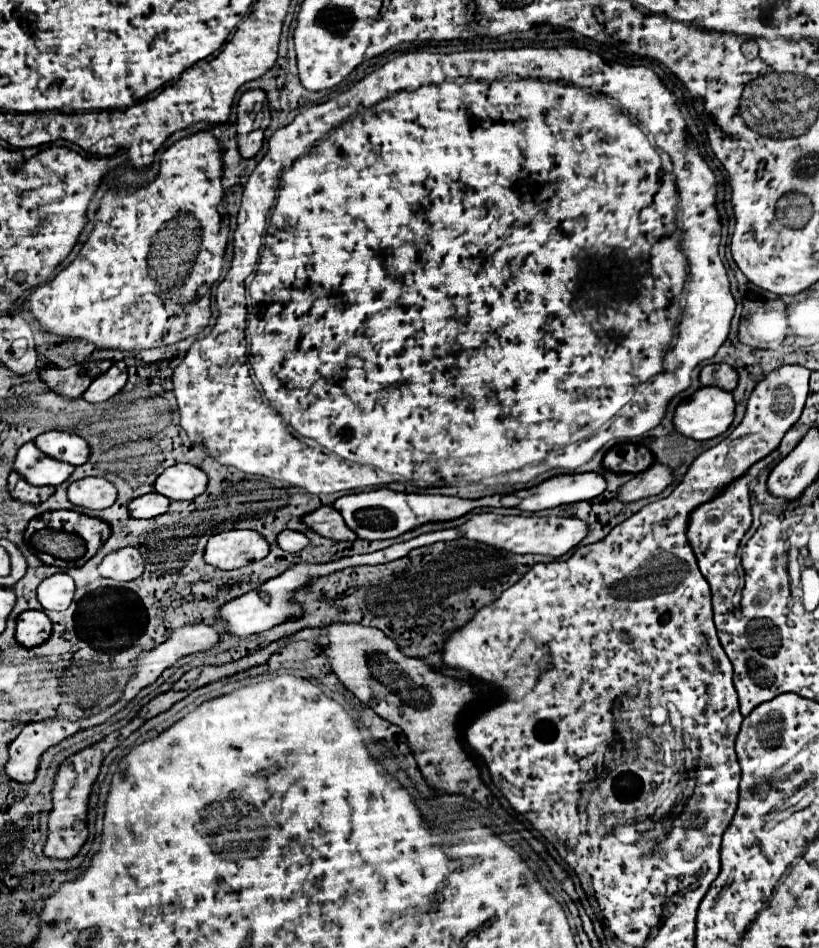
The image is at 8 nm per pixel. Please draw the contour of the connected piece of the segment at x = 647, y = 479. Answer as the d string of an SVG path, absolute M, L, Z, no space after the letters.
M654 464L646 472L636 474L628 484L624 484L618 492L618 500L622 502L634 502L640 498L656 496L664 488L668 488L674 482L674 472L670 466Z

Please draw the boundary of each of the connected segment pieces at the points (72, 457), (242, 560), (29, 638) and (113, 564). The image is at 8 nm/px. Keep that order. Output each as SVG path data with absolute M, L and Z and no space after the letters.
M64 430L44 432L34 442L44 454L62 462L70 462L74 466L82 466L90 458L88 442L72 432L64 432Z
M228 530L210 536L204 560L222 570L242 568L254 560L266 558L270 544L256 530Z
M26 610L18 616L16 624L16 640L26 646L40 646L52 634L52 620L40 610Z
M122 548L118 552L112 552L104 558L104 562L98 566L98 572L112 580L136 580L144 572L144 558L140 550L136 548Z

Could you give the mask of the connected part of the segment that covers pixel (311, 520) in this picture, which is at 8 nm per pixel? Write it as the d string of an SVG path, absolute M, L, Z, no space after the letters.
M322 506L316 512L308 514L304 518L304 522L318 532L320 536L326 538L334 538L334 540L356 540L356 532L352 532L346 524L344 518L340 516L340 512L336 512L334 506Z

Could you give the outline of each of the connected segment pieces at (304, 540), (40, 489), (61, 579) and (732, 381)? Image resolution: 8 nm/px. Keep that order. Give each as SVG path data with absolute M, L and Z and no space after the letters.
M284 530L284 532L278 536L278 544L280 544L280 548L286 550L286 552L300 552L300 550L304 550L304 548L310 544L310 540L308 540L308 536L302 534L302 532Z
M12 472L10 478L8 478L8 490L20 502L38 504L38 502L48 500L54 494L56 488L54 486L32 486L18 472Z
M58 572L38 586L38 602L44 610L66 610L74 598L74 590L74 580L68 574Z
M708 364L700 372L702 386L718 386L732 392L738 384L738 372L730 364Z

